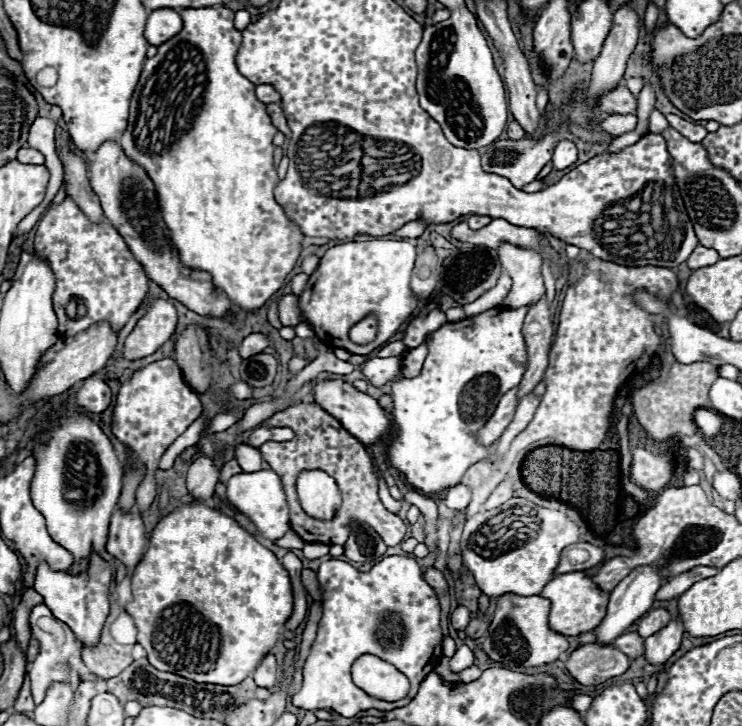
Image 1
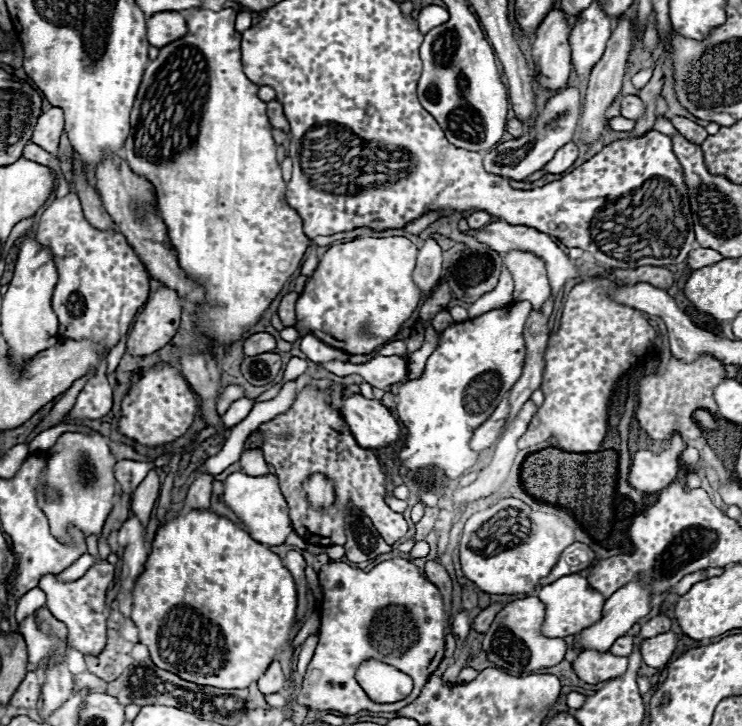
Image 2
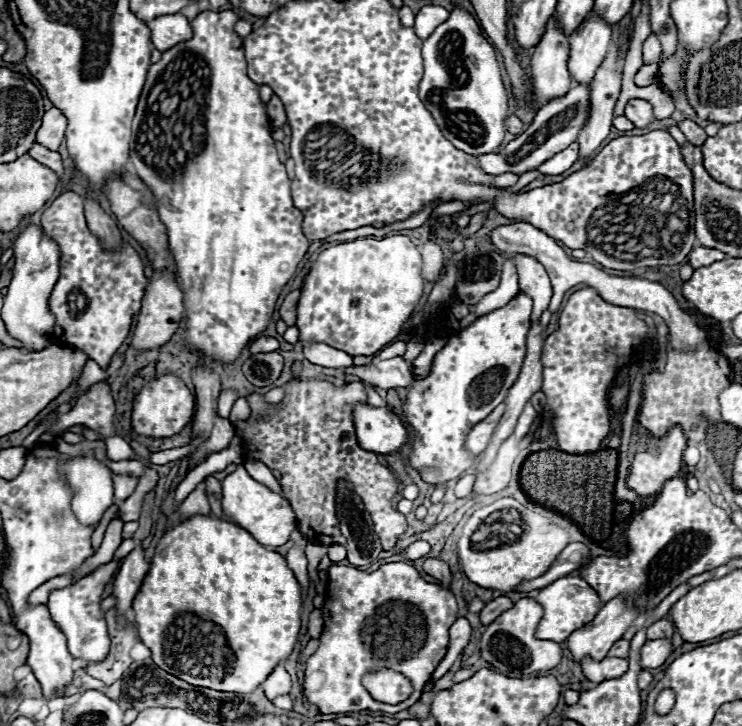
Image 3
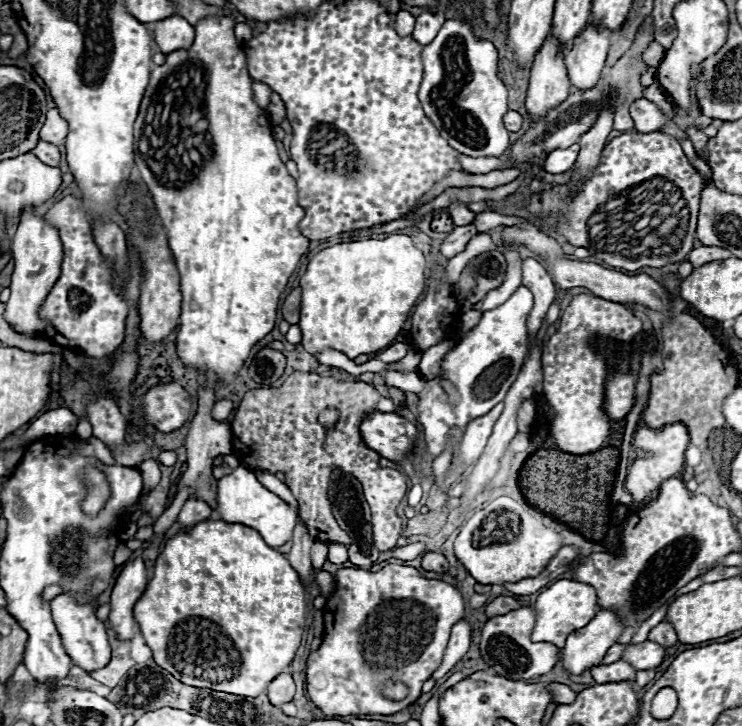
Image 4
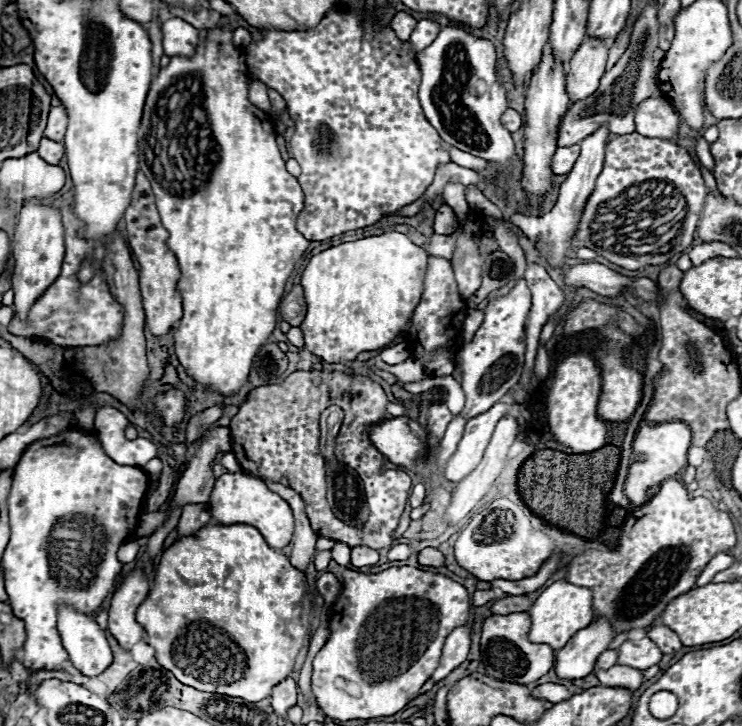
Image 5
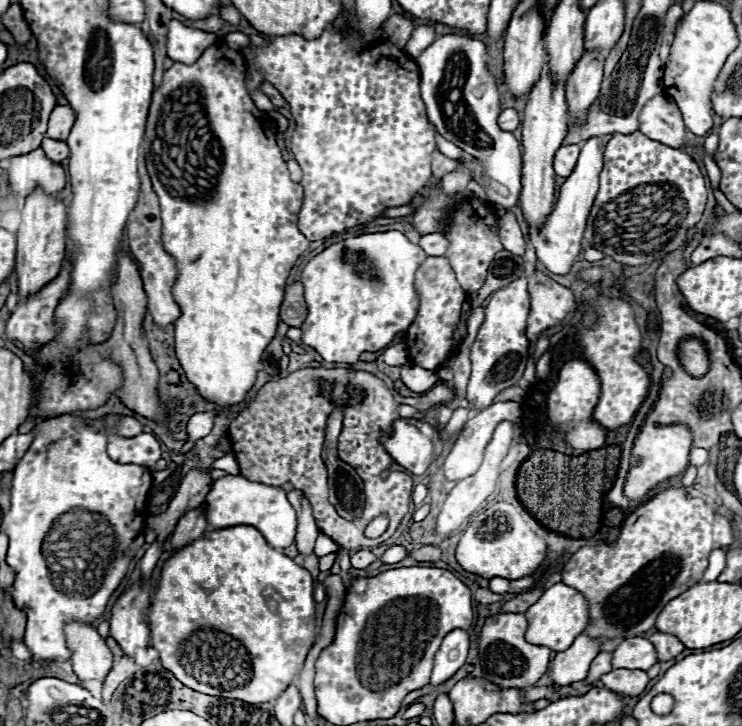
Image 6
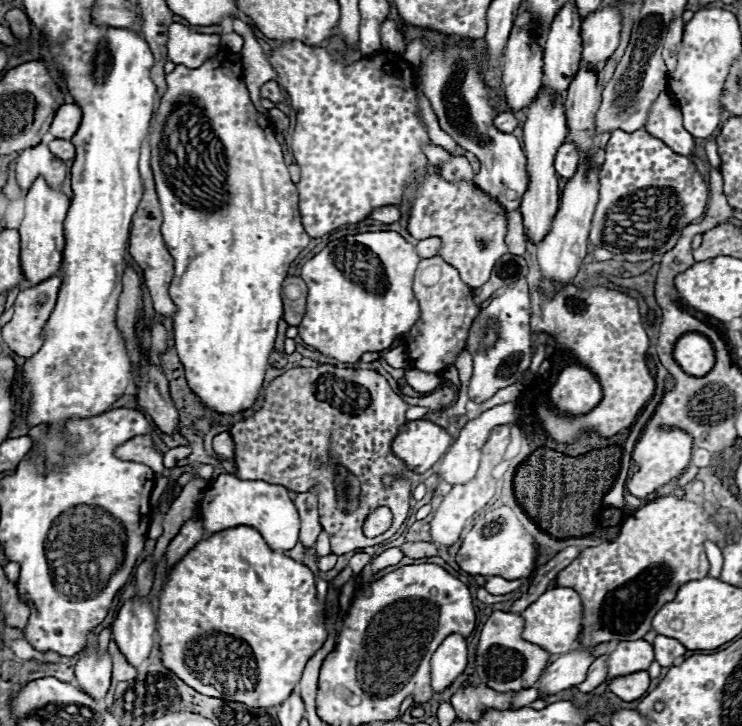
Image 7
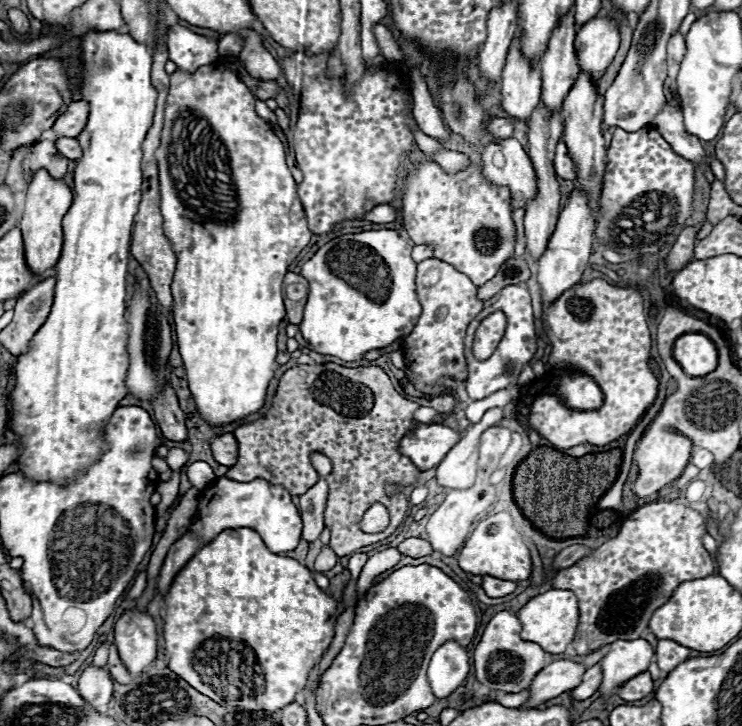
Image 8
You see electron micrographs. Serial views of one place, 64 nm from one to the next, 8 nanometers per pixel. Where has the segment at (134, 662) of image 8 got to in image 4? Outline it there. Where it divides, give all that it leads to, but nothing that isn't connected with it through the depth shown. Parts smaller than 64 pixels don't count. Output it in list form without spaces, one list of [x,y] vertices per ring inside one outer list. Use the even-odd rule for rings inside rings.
[[[142,558],[128,560],[114,584],[112,600],[110,600],[108,620],[118,640],[132,640],[138,634],[138,626],[134,622],[132,610],[134,610],[134,604],[144,594],[146,584],[148,584],[148,576],[146,576],[146,566]]]

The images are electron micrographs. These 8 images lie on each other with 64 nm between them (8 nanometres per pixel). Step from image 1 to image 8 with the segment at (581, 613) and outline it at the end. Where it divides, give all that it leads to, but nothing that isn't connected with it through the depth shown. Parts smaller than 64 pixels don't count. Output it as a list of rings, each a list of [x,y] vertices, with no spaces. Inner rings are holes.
[[[548,590],[530,598],[518,612],[522,622],[522,638],[528,642],[536,642],[542,646],[544,652],[562,654],[566,646],[574,640],[576,626],[578,626],[578,600],[570,590]]]

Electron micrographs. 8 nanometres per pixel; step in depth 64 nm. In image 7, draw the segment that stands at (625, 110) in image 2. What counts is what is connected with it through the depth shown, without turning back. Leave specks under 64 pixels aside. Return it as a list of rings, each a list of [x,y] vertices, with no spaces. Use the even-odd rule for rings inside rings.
[[[662,92],[662,96],[654,102],[644,130],[664,140],[676,154],[682,154],[682,156],[694,154],[694,148],[696,148],[694,136],[690,136],[684,130],[680,108],[666,92]]]

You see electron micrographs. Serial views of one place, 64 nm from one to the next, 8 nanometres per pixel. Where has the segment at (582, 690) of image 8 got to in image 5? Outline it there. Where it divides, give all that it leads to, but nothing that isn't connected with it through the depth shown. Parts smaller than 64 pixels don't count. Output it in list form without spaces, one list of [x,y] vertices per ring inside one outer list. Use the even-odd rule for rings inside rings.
[[[604,650],[600,656],[598,656],[598,660],[596,660],[596,664],[594,664],[594,672],[596,670],[608,670],[608,668],[612,668],[614,664],[616,664],[616,650]]]

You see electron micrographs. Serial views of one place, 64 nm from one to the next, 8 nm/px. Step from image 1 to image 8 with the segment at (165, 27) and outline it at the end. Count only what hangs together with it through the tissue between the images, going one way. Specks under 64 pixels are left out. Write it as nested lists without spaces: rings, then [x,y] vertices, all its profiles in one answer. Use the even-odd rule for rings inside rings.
[[[172,26],[168,32],[168,54],[178,70],[192,74],[200,66],[212,64],[218,58],[218,42],[190,32],[184,26]]]

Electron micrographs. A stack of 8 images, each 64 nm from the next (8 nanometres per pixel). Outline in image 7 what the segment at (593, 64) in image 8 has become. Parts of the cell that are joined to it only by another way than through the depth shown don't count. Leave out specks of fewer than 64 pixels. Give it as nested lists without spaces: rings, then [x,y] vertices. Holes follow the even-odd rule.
[[[602,8],[582,20],[582,62],[588,68],[602,70],[608,58],[620,44],[620,12],[616,8]]]

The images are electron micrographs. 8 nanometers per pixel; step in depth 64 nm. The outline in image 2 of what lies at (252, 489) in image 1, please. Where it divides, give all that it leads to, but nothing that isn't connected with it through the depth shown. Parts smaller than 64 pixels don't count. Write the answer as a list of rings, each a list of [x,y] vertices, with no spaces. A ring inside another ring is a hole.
[[[234,472],[224,480],[224,504],[242,520],[242,524],[248,528],[250,536],[266,546],[280,546],[286,542],[288,534],[294,530],[290,516],[288,516],[288,504],[278,488],[276,476],[264,476],[264,478],[252,478],[244,472]]]

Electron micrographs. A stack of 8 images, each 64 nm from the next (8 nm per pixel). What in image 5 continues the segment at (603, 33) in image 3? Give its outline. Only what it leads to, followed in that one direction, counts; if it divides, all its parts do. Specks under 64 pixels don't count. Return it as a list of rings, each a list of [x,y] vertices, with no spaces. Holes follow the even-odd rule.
[[[584,36],[582,46],[568,62],[568,72],[566,72],[566,90],[572,102],[586,100],[598,90],[606,58],[608,58],[608,44]]]

